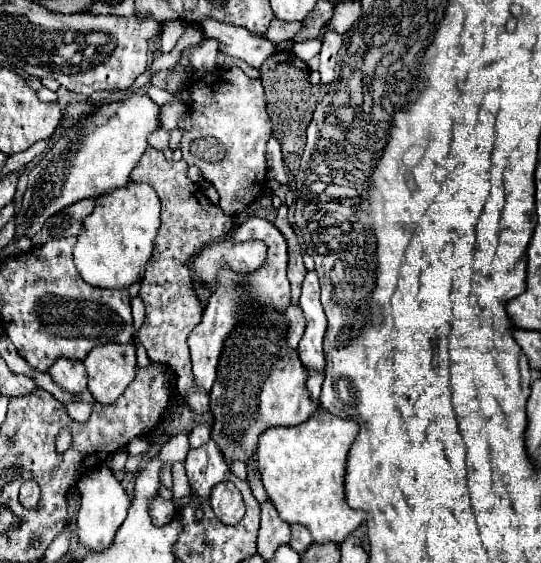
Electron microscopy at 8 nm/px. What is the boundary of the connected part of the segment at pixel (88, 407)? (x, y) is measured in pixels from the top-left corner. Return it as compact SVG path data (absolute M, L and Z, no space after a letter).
M70 402L66 408L68 408L70 418L76 420L76 422L86 422L90 412L92 412L92 404L90 402Z

